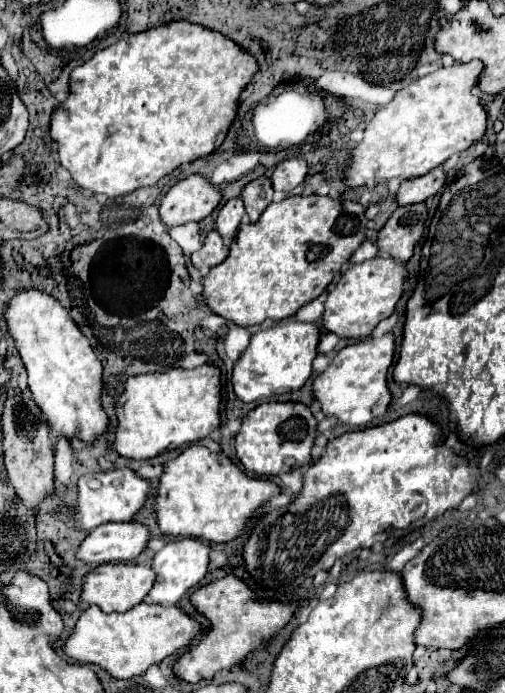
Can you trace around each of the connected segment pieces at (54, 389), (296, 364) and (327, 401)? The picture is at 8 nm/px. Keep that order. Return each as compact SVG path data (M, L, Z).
M27 290L27 292L17 294L11 302L13 304L9 304L9 308L5 312L5 320L9 324L9 334L17 342L17 350L27 368L29 390L33 392L33 400L41 408L41 414L45 414L45 420L51 428L53 438L55 440L65 438L69 442L73 442L77 438L85 444L93 444L99 436L103 436L107 432L109 416L99 400L99 386L101 388L105 386L103 366L101 366L101 360L97 358L97 354L93 352L89 338L83 336L79 326L69 318L67 310L45 292Z
M283 320L273 328L259 330L233 368L233 388L243 402L267 400L299 390L313 372L313 360L319 354L321 332L311 322Z
M395 336L365 338L345 346L333 358L331 366L321 372L313 382L313 396L321 402L321 410L327 416L337 416L339 422L349 426L365 426L373 418L387 412L391 404L391 390L387 384L387 370L395 354Z

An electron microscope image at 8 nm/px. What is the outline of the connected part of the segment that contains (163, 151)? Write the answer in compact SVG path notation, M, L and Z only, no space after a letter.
M171 22L171 24L165 24L165 26L149 28L145 32L123 36L119 42L111 44L109 48L95 52L93 58L89 58L83 66L75 68L71 72L71 84L69 84L71 94L51 116L51 138L59 144L59 162L61 162L63 168L69 170L69 174L73 176L73 180L77 182L79 188L91 190L95 194L105 194L109 198L129 194L129 192L133 192L137 188L143 188L143 186L153 186L163 176L171 174L175 168L179 168L181 164L193 162L193 160L203 158L203 156L209 156L211 152L215 152L223 144L231 124L237 118L237 110L239 110L239 104L241 104L241 92L247 88L251 78L257 74L257 70L259 70L259 62L251 52L241 48L231 38L227 38L227 36L215 32L215 30L203 28L199 24Z

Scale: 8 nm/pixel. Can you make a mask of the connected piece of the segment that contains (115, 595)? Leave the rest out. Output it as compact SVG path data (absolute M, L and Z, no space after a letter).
M101 564L93 568L83 582L81 602L83 604L97 604L103 612L127 612L129 608L143 602L143 598L153 588L153 580L157 574L153 574L153 568L141 566L141 564Z

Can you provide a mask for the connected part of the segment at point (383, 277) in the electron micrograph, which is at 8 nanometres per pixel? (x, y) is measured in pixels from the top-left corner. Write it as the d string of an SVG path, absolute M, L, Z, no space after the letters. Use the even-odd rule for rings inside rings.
M377 256L367 262L349 266L325 300L323 326L341 338L369 336L383 318L393 314L395 304L401 300L405 292L405 278L405 266L395 262L391 256Z

